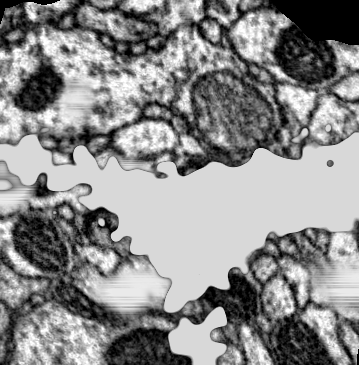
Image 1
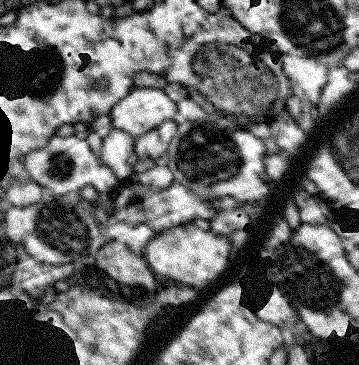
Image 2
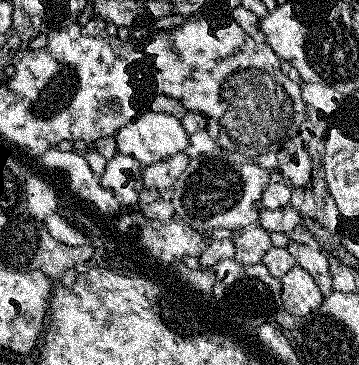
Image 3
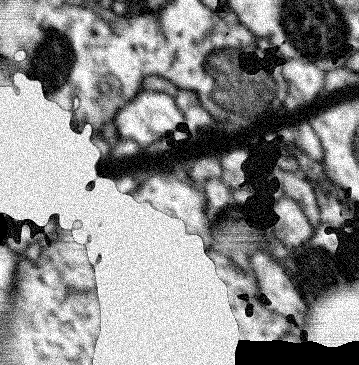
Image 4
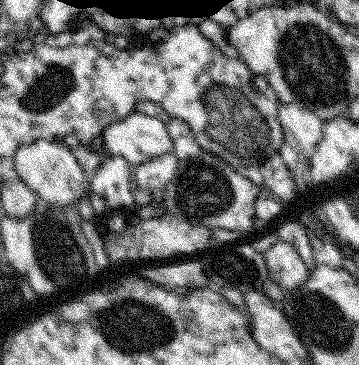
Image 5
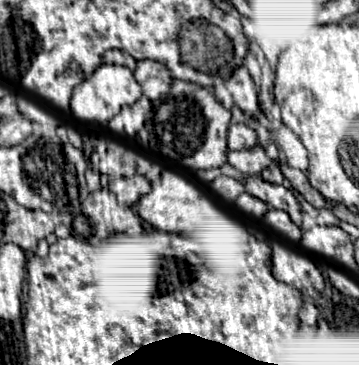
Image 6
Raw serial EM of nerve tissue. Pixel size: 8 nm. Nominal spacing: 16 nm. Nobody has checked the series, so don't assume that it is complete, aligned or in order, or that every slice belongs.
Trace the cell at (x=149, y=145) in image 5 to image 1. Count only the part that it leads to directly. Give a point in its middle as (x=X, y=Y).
(x=146, y=138)

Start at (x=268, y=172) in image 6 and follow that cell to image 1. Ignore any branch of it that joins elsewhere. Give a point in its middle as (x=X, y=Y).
(x=287, y=245)

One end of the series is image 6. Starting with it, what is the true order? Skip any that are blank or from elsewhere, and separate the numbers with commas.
6, 5, 4, 3, 2, 1

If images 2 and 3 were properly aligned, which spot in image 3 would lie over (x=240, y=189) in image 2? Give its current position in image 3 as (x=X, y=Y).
(x=232, y=220)

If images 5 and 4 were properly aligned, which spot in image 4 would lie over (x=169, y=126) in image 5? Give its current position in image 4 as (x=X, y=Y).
(x=177, y=98)

